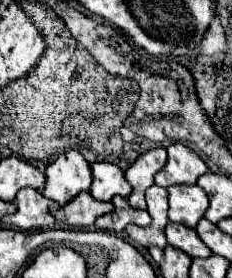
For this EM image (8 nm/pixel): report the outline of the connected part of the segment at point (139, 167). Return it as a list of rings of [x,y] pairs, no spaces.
[[[154,148],[142,154],[128,170],[126,180],[132,186],[132,194],[128,196],[130,206],[134,208],[146,208],[144,192],[148,186],[154,184],[154,174],[162,170],[166,164],[166,148]]]

